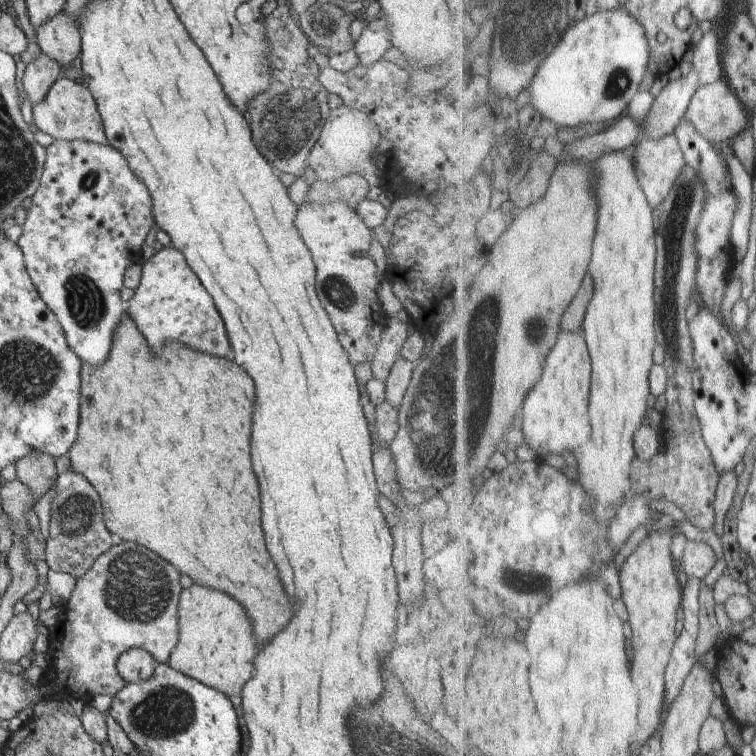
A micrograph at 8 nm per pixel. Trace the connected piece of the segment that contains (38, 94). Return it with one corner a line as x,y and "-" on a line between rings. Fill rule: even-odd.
42,52
26,64
22,86
32,104
40,102
46,96
48,89
56,82
60,69
60,63

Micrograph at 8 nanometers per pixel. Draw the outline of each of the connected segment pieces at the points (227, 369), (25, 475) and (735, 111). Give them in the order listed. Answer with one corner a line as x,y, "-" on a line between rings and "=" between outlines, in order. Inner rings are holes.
124,312
117,331
114,331
113,343
108,358
98,366
82,363
81,387
80,387
80,416
77,437
70,447
69,459
71,470
83,474
90,484
96,489
103,506
103,517
107,529
112,534
118,534
124,541
138,542
152,552
156,552
160,558
176,566
182,574
188,574
194,582
210,588
220,588
222,592
236,598
248,612
254,634
260,644
268,642
278,630
282,630
288,620
292,618
292,602
284,596
284,588
278,578
278,570
272,564
272,558
266,550
262,524
260,524
260,498
258,498
258,482
252,472
252,462
248,454
248,436
250,436
250,414
252,414
252,400
254,400
254,384
252,378
238,368
238,364
218,358
218,356
206,356
200,351
194,352
178,341
172,341
162,348
162,352
152,352
144,335
138,330
134,319
=
45,449
30,451
24,459
17,460
17,477
34,494
37,501
57,480
55,457
=
727,77
700,88
692,101
687,116
696,124
697,129
702,134
717,144
727,138
733,137
736,139
752,121
744,101
737,95
733,84

